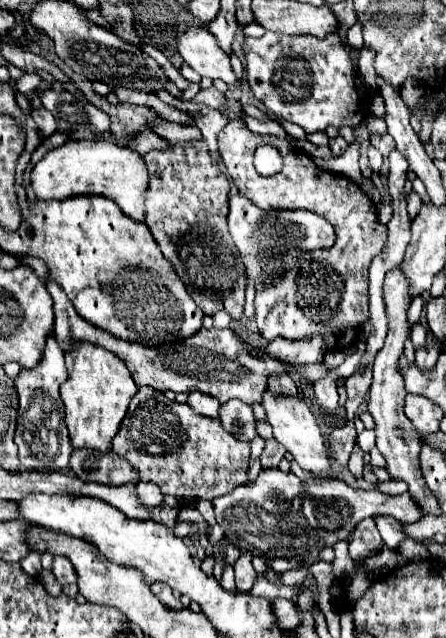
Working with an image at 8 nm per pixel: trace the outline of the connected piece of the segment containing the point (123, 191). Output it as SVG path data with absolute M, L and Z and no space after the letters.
M72 140L50 150L32 170L32 188L40 200L66 200L78 194L98 194L114 200L134 222L144 222L144 192L148 188L148 170L140 154L120 148L110 140Z

